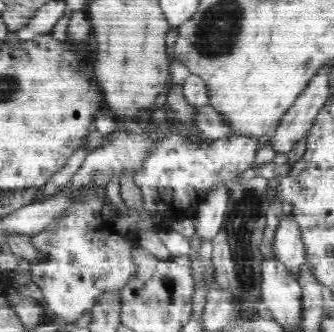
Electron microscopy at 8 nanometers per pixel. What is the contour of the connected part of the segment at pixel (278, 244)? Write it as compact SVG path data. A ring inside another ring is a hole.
M289 215L283 216L279 222L272 246L273 253L281 261L282 266L289 270L293 278L299 278L299 272L306 260L305 245L298 234L299 227Z

